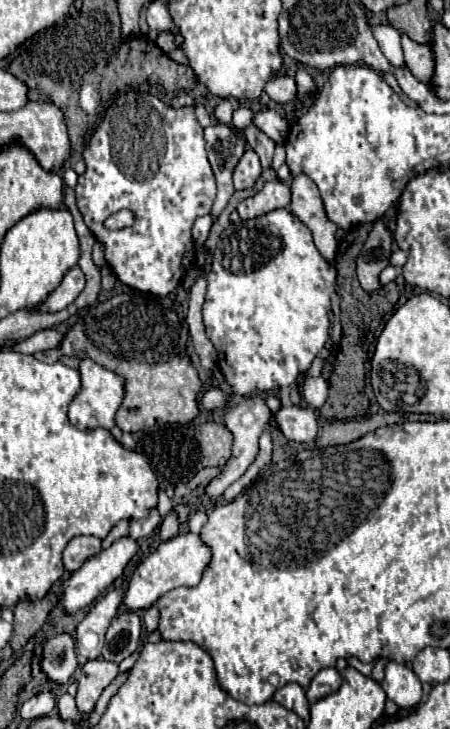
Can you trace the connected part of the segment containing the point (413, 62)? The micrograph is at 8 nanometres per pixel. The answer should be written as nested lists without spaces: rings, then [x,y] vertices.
[[[402,35],[402,49],[404,49],[406,67],[412,71],[412,75],[418,81],[428,83],[434,73],[434,57],[430,45],[416,45],[412,39]]]

